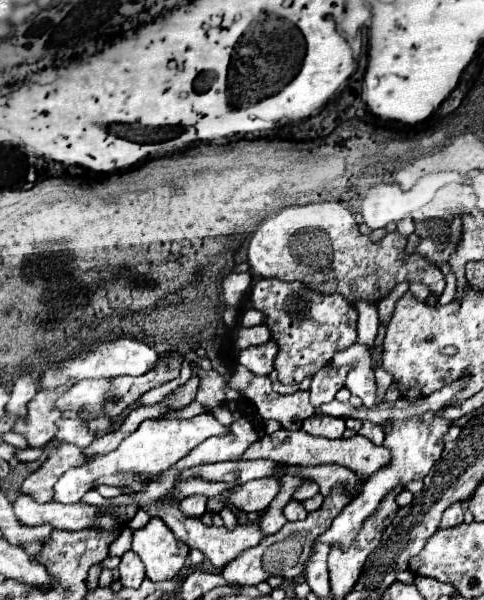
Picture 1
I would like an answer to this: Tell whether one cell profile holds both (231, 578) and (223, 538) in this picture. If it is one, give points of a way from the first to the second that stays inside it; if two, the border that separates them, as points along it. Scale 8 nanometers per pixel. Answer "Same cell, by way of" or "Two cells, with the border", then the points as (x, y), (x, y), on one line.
Two cells, with the border (221, 569), (232, 560), (235, 560), (242, 552), (258, 546), (264, 538), (267, 538), (267, 535)

